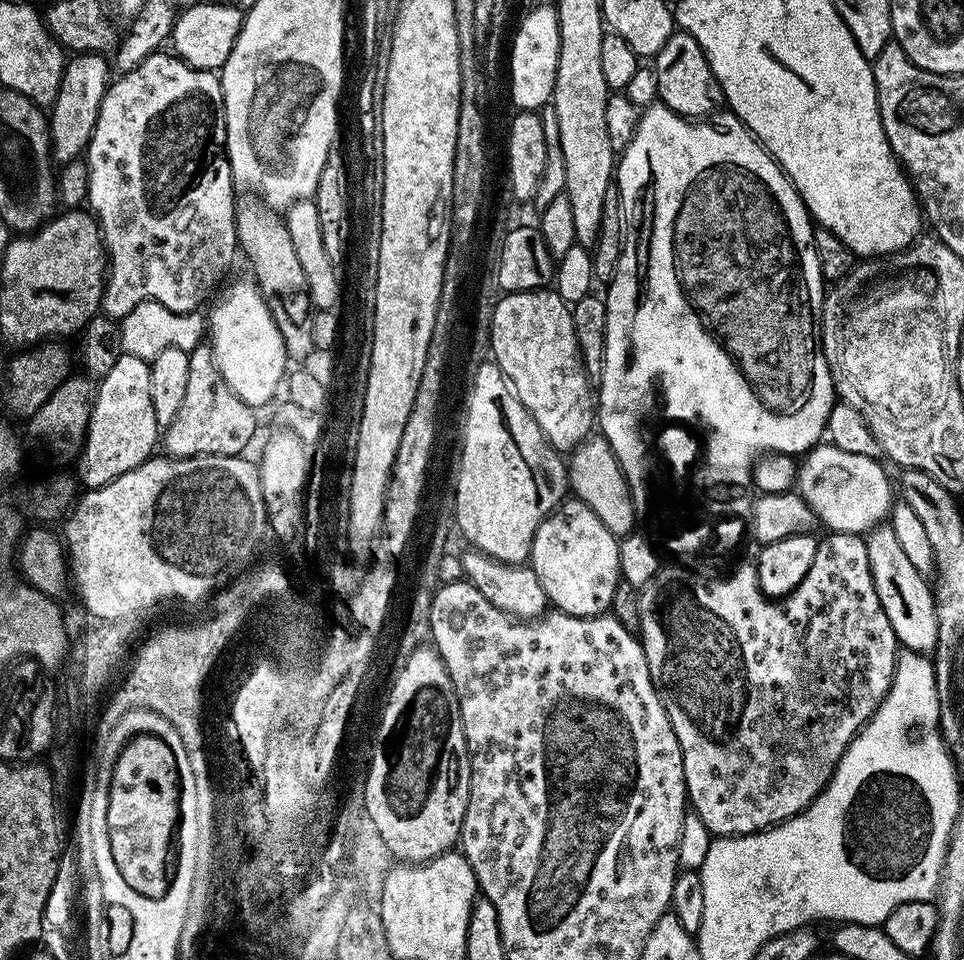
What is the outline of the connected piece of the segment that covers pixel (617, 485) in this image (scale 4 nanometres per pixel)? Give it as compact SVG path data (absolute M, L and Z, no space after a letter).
M596 434L584 441L579 448L571 453L567 465L569 487L573 495L590 506L602 524L617 538L623 538L635 531L638 513L633 506L628 481L612 453L608 441L603 435Z

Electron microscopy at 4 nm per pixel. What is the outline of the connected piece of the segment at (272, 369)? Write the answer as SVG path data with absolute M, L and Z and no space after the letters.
M255 283L236 284L228 292L228 297L217 306L210 316L210 347L215 356L216 370L219 379L223 380L233 397L246 403L249 407L260 410L263 404L268 404L272 400L272 395L276 392L276 387L281 387L286 376L284 363L289 363L290 357L286 346L282 342L282 334L276 325L276 319L272 317L272 312L268 308L268 302L264 299L261 289Z

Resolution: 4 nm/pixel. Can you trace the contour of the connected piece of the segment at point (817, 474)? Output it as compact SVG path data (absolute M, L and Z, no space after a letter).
M830 442L817 444L803 457L798 468L798 491L804 497L804 501L814 510L817 521L823 527L825 524L832 532L867 534L889 519L888 511L892 508L894 488L893 485L892 488L888 485L888 476L878 461L879 459L862 454L846 454Z

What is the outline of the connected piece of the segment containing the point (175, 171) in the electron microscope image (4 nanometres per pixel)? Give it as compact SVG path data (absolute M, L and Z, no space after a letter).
M164 50L153 52L151 56L146 57L132 72L125 72L119 78L120 81L113 83L109 87L108 91L104 93L104 100L100 104L100 113L96 119L96 128L92 131L92 139L88 141L86 147L86 163L88 165L88 195L86 204L89 209L94 213L101 229L103 229L103 238L106 245L106 256L110 261L110 267L106 272L106 283L104 286L104 298L102 301L103 315L111 317L112 320L120 322L124 316L130 314L132 310L140 302L146 302L147 300L153 300L154 302L161 303L162 306L168 307L174 312L194 312L201 307L199 305L215 290L220 284L220 279L227 274L232 268L232 263L236 260L236 252L238 253L238 225L236 223L236 206L238 203L238 196L235 196L234 185L232 183L232 167L228 161L228 143L226 142L226 118L224 117L224 88L220 84L220 77L215 71L207 68L192 68L187 61L181 59L175 54L167 54Z

